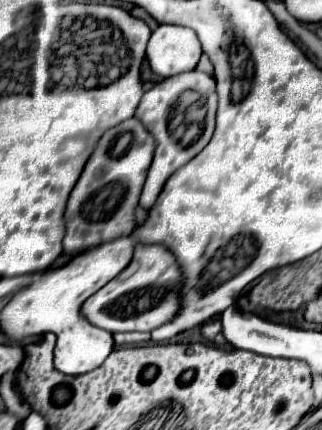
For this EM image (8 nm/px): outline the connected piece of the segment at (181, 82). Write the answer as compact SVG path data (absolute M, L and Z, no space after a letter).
M188 71L174 77L166 77L160 83L156 83L150 91L144 93L134 117L142 121L146 131L156 141L154 159L140 195L140 205L144 209L150 209L154 205L170 173L174 173L178 167L188 163L194 155L198 155L206 147L206 143L214 133L216 103L218 103L216 83L210 75L200 71Z

